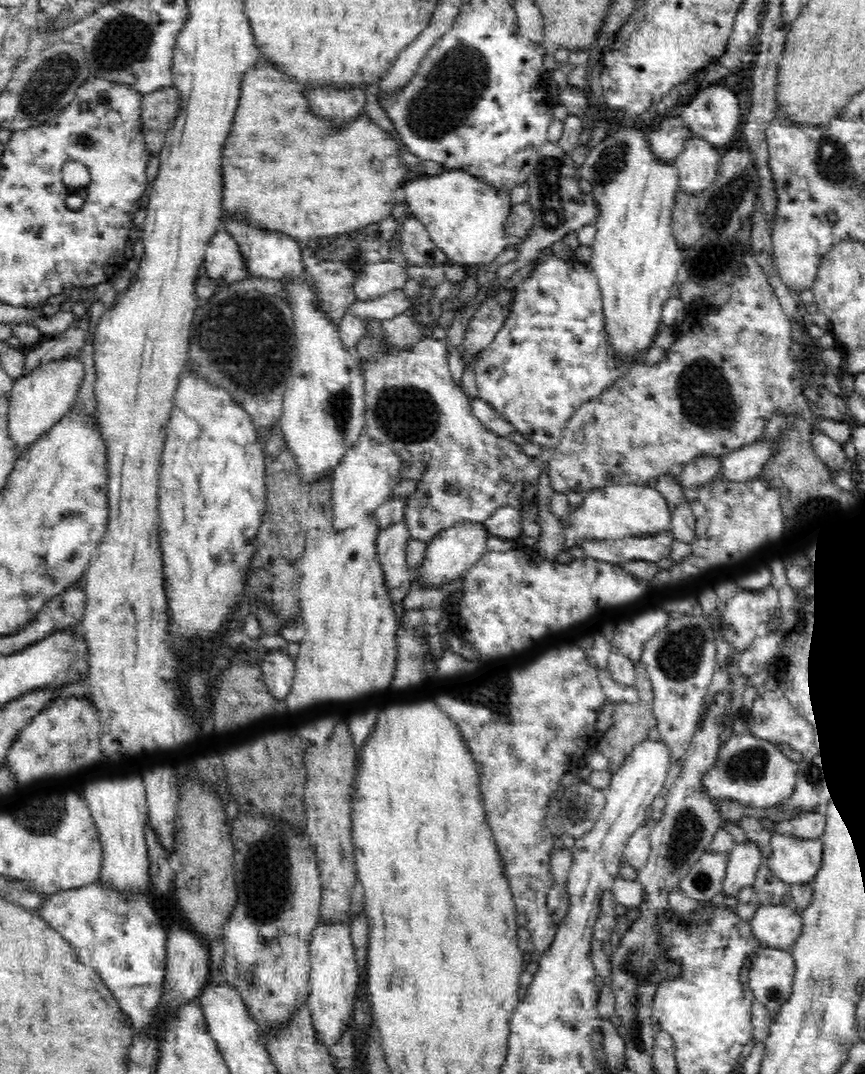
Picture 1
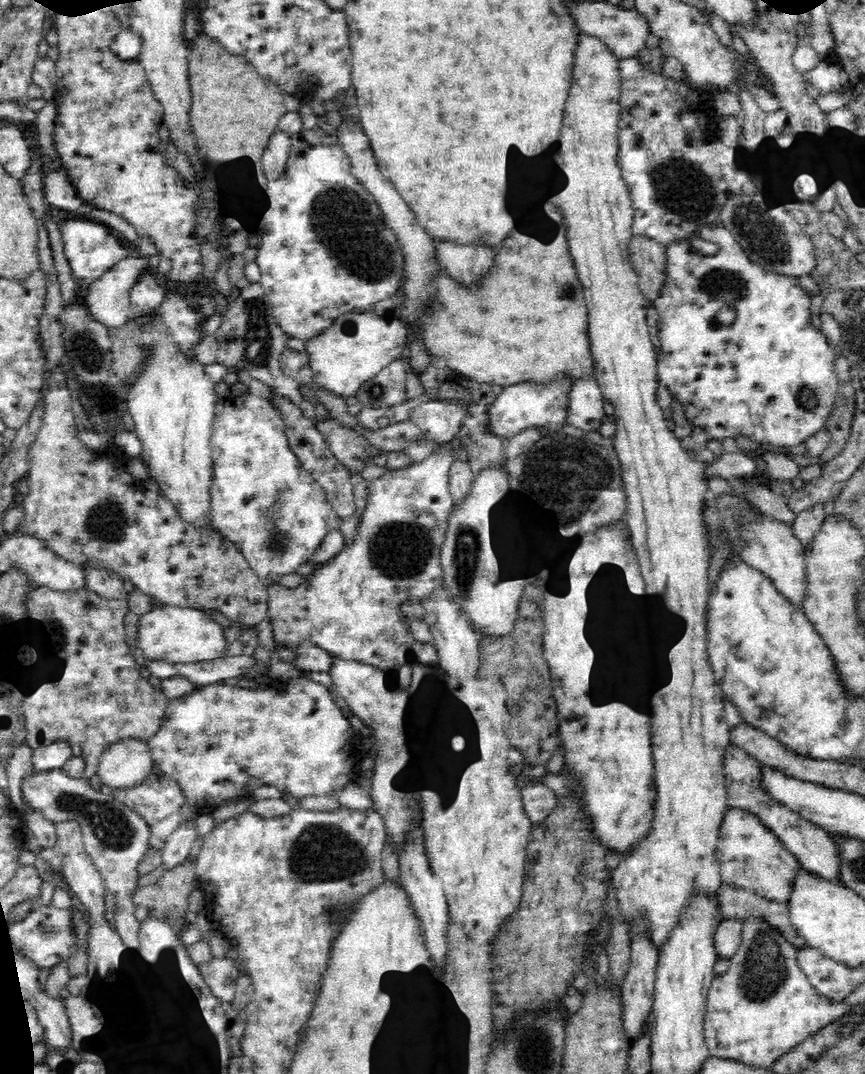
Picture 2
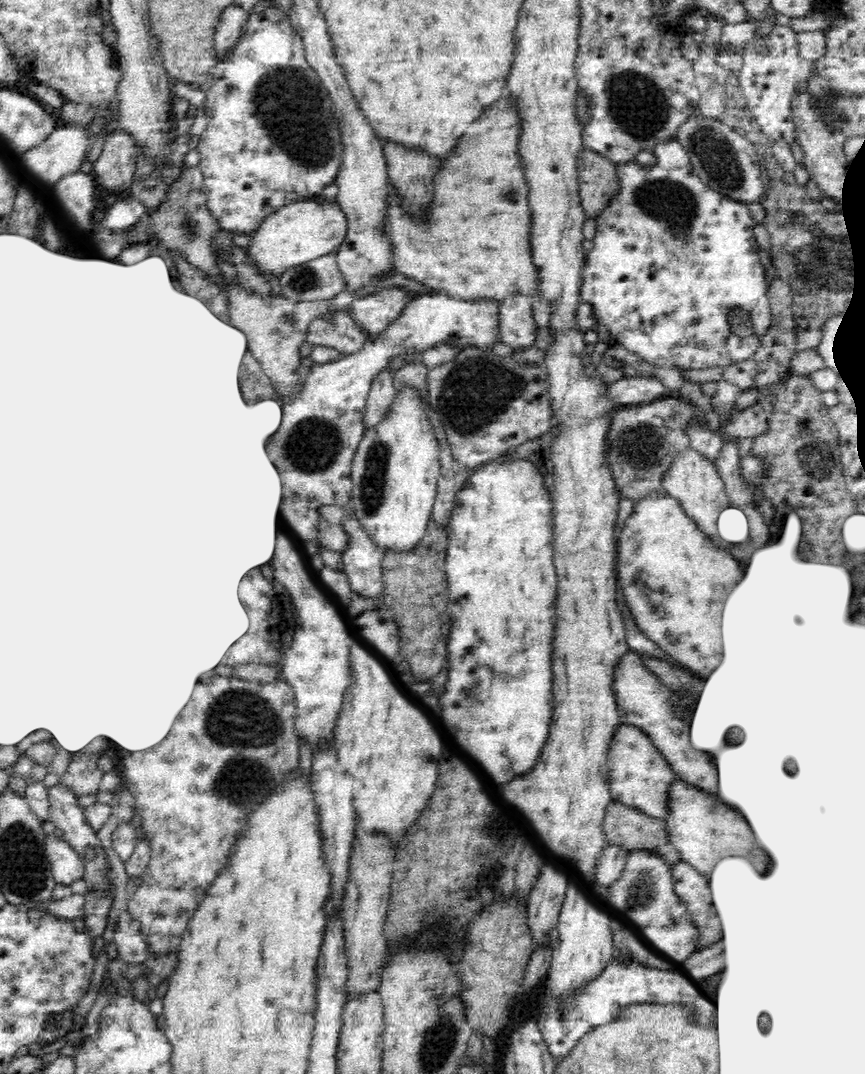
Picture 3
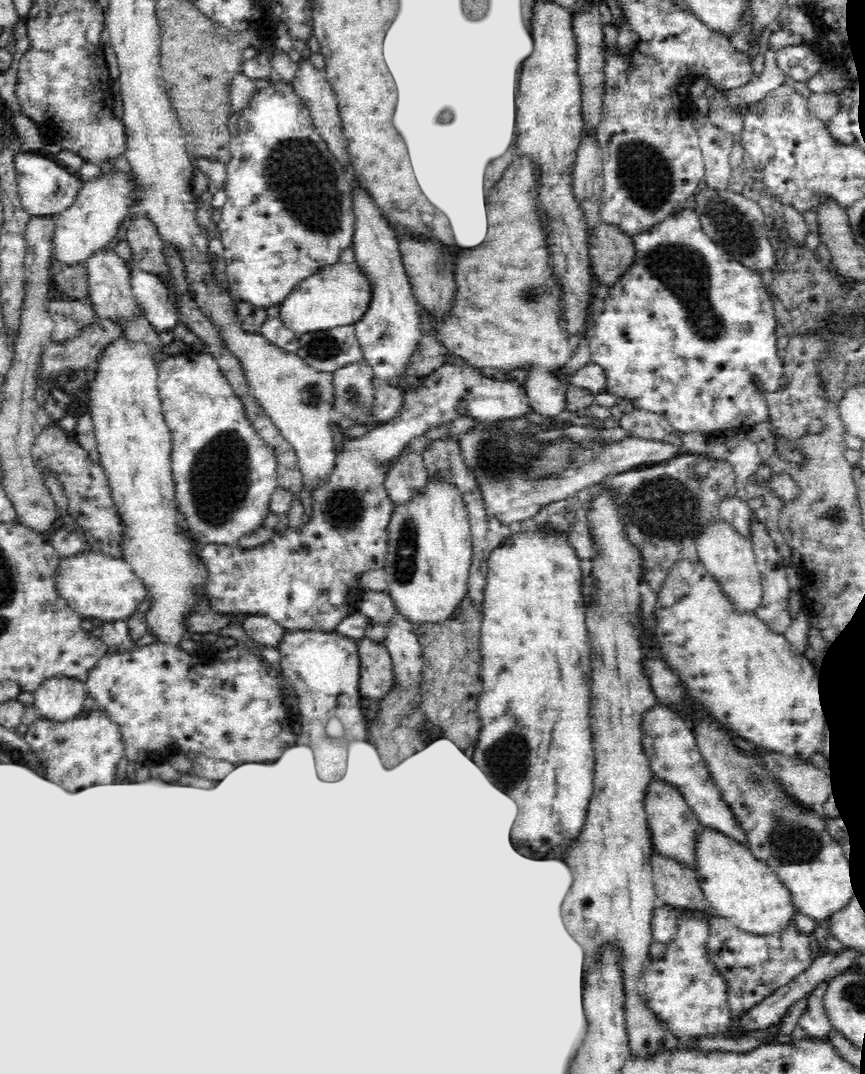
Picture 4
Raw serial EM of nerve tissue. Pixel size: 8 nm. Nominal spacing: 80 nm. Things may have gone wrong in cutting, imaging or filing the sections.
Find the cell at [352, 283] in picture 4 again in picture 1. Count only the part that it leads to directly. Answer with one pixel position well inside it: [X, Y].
[467, 221]

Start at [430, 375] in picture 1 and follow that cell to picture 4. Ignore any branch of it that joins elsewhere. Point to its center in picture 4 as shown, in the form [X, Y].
[307, 579]

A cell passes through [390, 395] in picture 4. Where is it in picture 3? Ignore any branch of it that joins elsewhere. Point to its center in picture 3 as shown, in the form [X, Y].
[337, 331]

